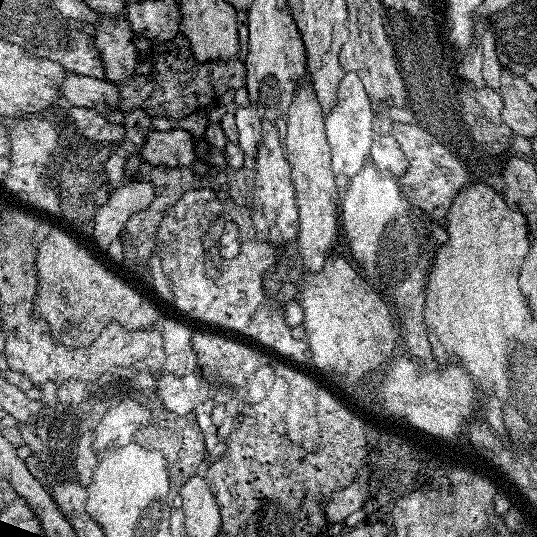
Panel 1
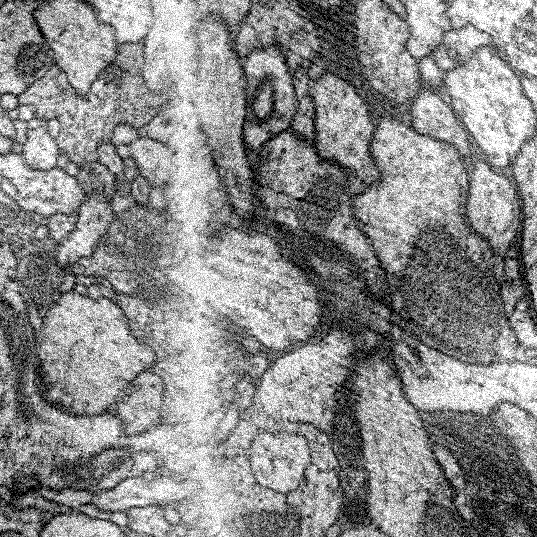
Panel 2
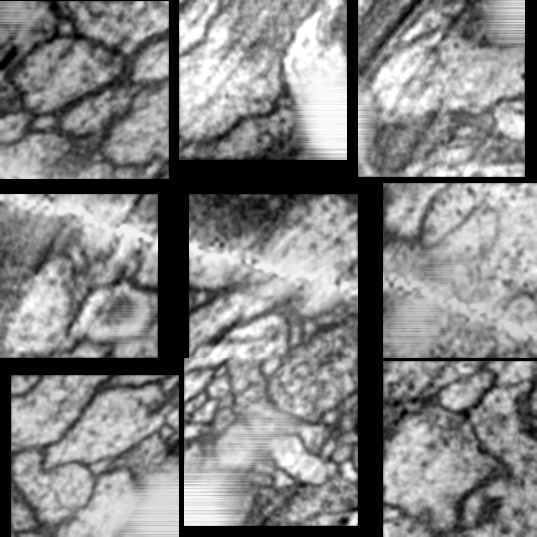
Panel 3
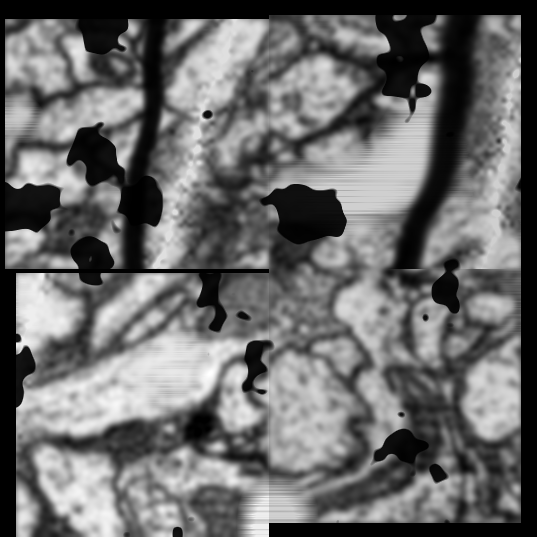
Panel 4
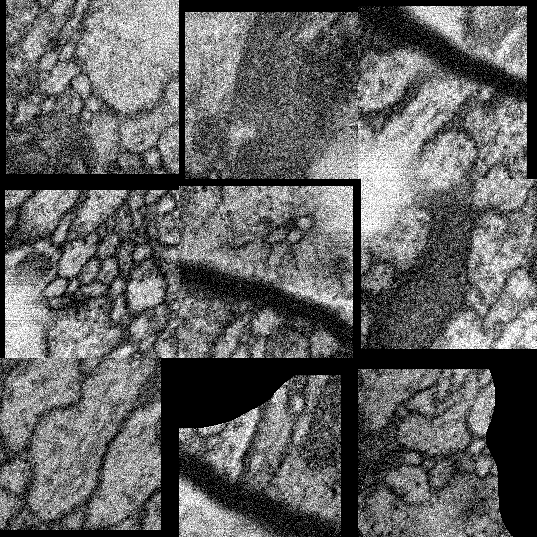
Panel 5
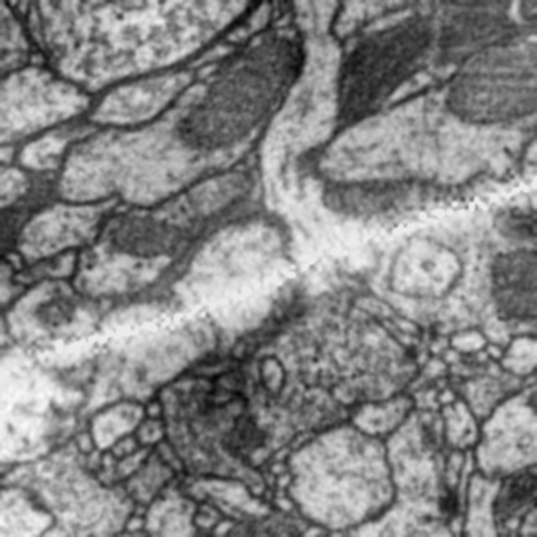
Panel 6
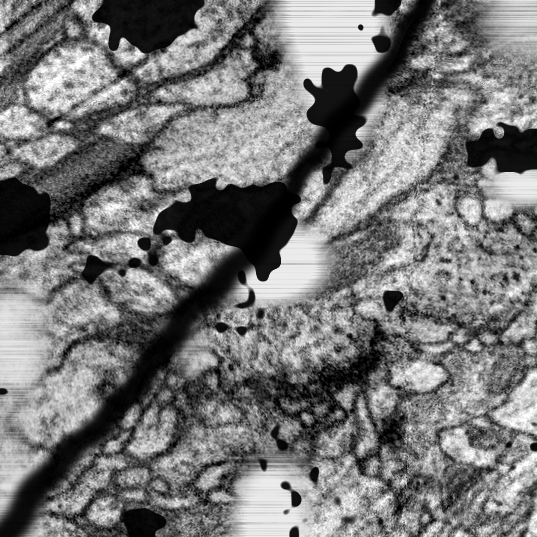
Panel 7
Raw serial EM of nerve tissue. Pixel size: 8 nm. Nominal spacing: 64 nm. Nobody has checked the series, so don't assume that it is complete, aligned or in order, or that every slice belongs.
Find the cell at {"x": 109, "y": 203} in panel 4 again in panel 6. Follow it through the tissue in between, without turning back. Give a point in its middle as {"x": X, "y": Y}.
{"x": 84, "y": 510}

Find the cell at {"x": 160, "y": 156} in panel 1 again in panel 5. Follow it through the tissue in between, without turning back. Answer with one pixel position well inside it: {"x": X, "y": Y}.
{"x": 147, "y": 290}

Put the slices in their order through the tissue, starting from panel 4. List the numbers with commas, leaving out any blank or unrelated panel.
4, 2, 6, 3, 1, 5, 7

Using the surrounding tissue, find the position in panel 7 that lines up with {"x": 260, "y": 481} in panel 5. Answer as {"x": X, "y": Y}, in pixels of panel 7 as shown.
{"x": 246, "y": 60}

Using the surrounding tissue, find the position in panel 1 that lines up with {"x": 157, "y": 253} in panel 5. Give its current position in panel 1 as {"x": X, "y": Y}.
{"x": 189, "y": 185}

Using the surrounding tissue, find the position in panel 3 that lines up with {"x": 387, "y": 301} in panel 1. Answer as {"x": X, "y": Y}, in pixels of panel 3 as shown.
{"x": 288, "y": 204}

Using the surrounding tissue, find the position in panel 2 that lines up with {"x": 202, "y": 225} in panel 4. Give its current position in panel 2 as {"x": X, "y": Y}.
{"x": 33, "y": 204}

